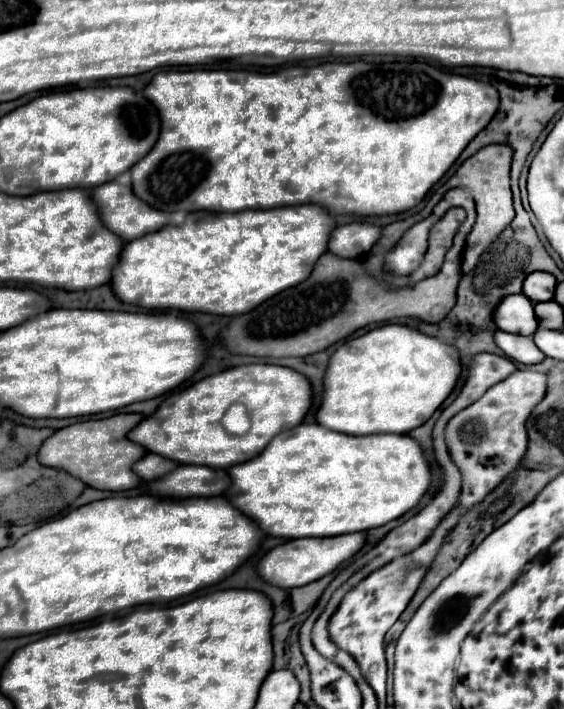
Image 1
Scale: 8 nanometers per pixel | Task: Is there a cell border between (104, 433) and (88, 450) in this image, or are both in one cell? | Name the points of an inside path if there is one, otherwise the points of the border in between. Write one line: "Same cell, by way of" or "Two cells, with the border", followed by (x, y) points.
Same cell, by way of (90, 451)

